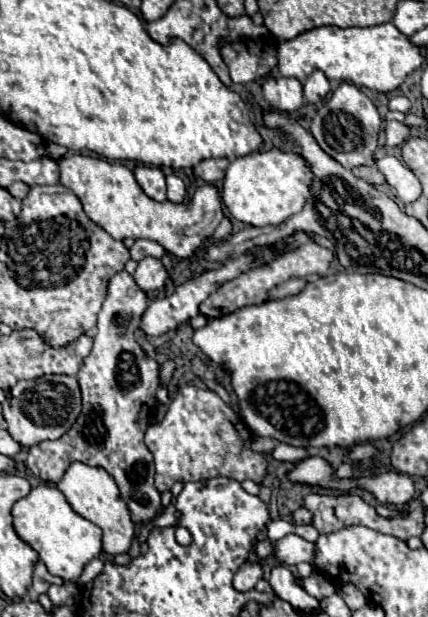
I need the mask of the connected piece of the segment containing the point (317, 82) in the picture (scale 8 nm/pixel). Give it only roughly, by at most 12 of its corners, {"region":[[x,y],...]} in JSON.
{"region":[[313,71],[303,85],[307,103],[319,103],[331,91],[323,71]]}

